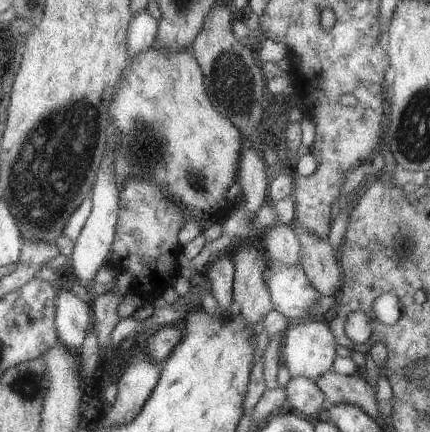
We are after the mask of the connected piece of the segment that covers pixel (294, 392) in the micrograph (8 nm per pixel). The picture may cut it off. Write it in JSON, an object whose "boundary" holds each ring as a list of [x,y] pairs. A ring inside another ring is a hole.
{"boundary":[[[304,376],[291,377],[285,388],[287,389],[287,408],[302,411],[306,415],[320,413],[325,395],[315,380]]]}

